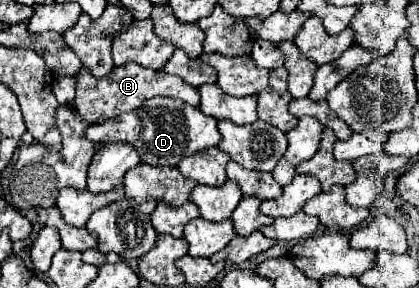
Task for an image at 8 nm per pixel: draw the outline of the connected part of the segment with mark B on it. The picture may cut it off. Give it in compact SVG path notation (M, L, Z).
M123 64L123 66L115 66L111 70L111 74L107 74L101 80L91 78L91 74L85 68L81 68L79 74L77 74L77 94L75 94L75 100L73 100L73 108L79 112L79 116L85 122L101 124L109 118L115 118L117 114L131 112L131 110L139 108L145 100L155 98L155 96L177 98L177 100L187 102L189 106L195 106L195 108L199 106L197 88L191 88L181 78L165 74L163 70L147 70L147 68L137 66L137 64Z

